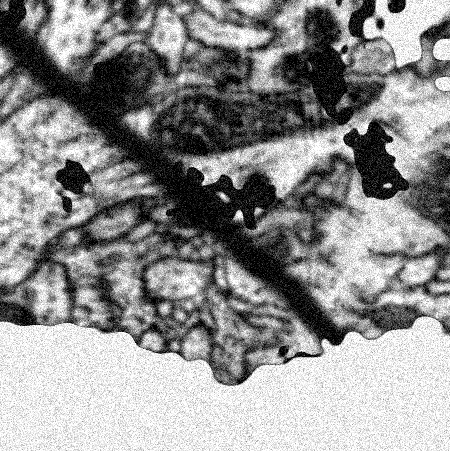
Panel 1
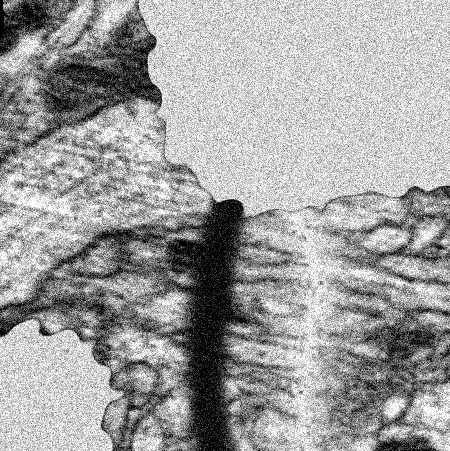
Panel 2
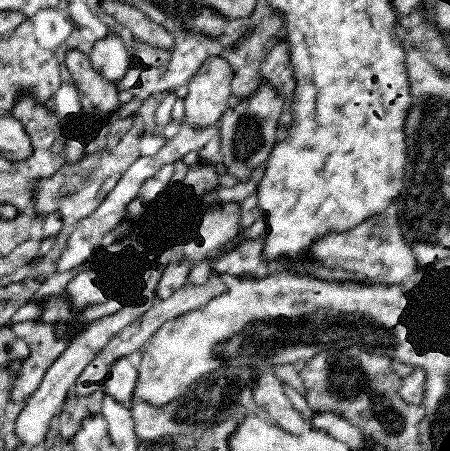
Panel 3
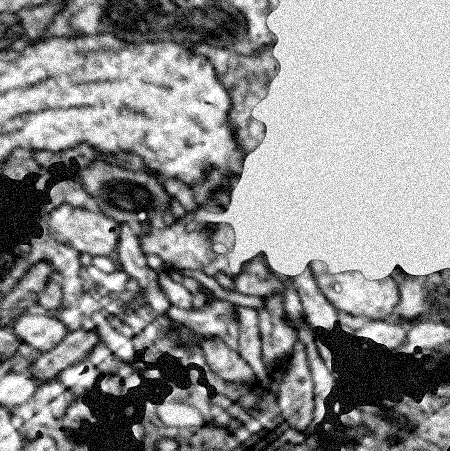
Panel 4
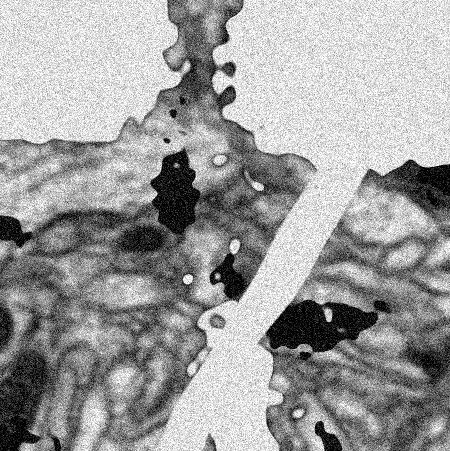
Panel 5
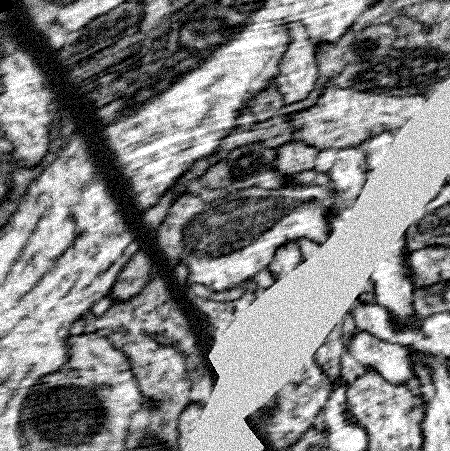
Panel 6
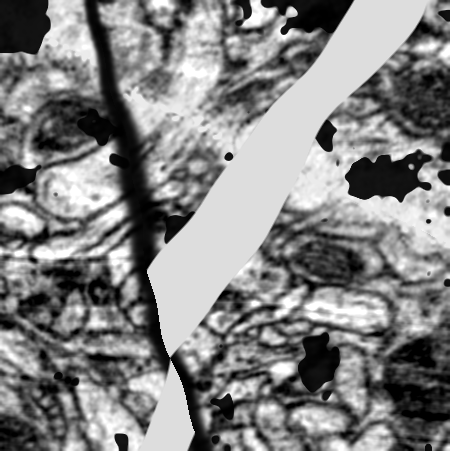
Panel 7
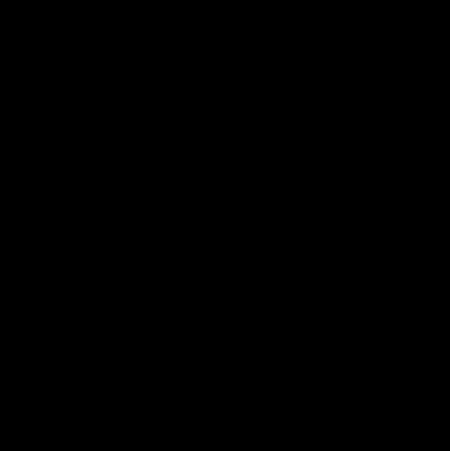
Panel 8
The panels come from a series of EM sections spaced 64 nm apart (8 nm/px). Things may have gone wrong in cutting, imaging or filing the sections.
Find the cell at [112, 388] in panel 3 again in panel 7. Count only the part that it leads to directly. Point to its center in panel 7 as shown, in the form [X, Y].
[12, 221]

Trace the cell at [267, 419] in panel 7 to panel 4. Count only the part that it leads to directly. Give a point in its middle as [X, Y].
[78, 346]

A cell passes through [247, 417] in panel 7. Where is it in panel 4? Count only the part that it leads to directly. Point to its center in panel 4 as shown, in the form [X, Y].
[102, 358]

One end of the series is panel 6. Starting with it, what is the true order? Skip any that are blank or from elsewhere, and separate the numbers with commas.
6, 1, 5, 2, 3, 4, 7

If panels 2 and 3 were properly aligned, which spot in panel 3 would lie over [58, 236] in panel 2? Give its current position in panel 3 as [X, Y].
[312, 53]

